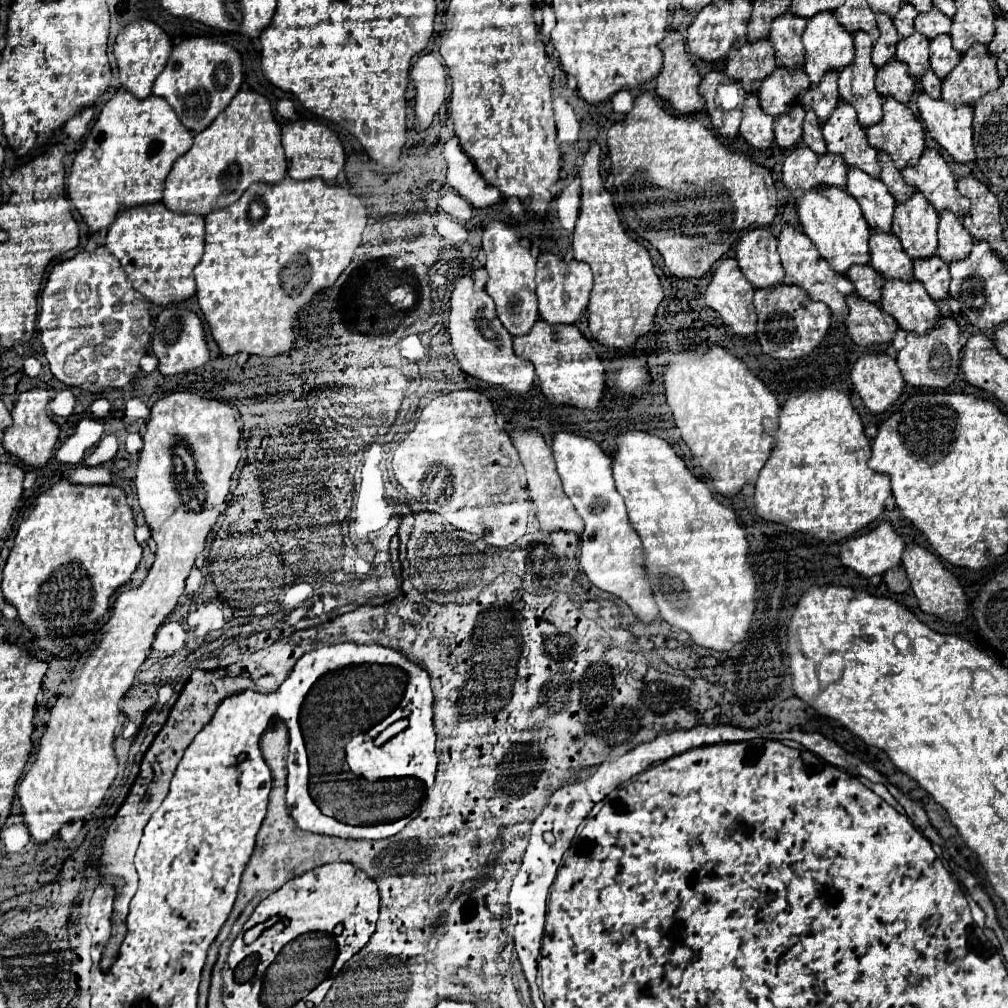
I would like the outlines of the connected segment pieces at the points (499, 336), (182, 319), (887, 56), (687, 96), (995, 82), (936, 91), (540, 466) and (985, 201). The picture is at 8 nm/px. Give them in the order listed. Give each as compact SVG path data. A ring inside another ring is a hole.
M469 276L459 278L455 282L451 296L451 314L449 314L449 336L451 336L453 356L465 374L489 386L503 388L509 396L521 396L533 386L535 370L531 362L521 360L513 352L513 338L497 320L493 298L485 290L475 288L473 278Z
M169 306L157 316L151 348L159 360L159 372L163 376L181 374L181 372L199 368L199 366L209 362L209 348L205 342L203 324L201 324L197 314L193 314L181 306Z
M885 14L877 16L877 28L881 32L875 48L873 48L873 66L883 68L887 62L895 58L895 46L899 42L899 34L893 26L893 20L887 18Z
M671 32L667 34L667 38L661 42L661 52L663 52L663 70L657 76L657 96L665 102L671 104L671 108L681 114L681 116L689 116L695 112L701 112L705 108L703 96L697 92L701 76L695 68L695 64L691 62L691 56L687 54L685 42L681 32Z
M971 46L951 78L943 82L943 100L953 106L973 106L985 94L997 90L1001 80L995 62L997 58L989 54L987 46Z
M931 70L921 78L921 88L923 92L931 94L931 98L941 98L941 82L935 78L935 74L931 74Z
M515 430L513 432L513 446L519 452L519 458L527 472L527 490L529 496L537 508L537 520L541 526L541 532L551 534L557 530L581 534L583 532L583 520L579 518L577 510L571 506L571 500L563 494L563 486L559 482L559 474L555 470L555 460L551 454L551 448L545 444L541 434L531 430Z
M973 176L959 180L957 190L971 202L971 210L963 218L963 226L975 240L989 242L991 248L999 254L1003 250L1003 228L995 194L989 192L989 188Z

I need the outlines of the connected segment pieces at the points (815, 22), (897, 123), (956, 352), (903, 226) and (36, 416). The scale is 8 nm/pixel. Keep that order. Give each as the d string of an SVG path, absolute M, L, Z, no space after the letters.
M815 14L815 18L809 18L803 32L803 46L805 72L811 84L819 84L829 70L839 72L855 60L853 36L835 22L835 14Z
M885 98L883 120L867 128L867 140L875 150L887 152L899 170L915 166L925 150L923 124L895 98Z
M941 318L941 326L931 330L931 334L907 334L907 346L897 354L897 364L909 386L921 390L945 390L955 382L959 374L961 348L963 344L959 338L957 322L953 318Z
M915 192L903 204L897 204L893 216L893 234L901 240L903 250L913 260L931 258L937 252L939 216L935 208Z
M33 388L27 392L19 394L19 400L11 412L13 416L13 426L7 428L5 438L3 438L3 448L19 458L23 464L29 468L43 468L49 464L57 438L59 438L59 426L49 418L47 414L47 402L49 402L49 392L43 388Z

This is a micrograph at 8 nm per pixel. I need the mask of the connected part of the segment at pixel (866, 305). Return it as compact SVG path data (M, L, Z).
M859 296L847 298L849 314L845 318L847 332L857 346L875 346L891 344L895 332L899 330L897 322L887 316L877 304L871 304Z

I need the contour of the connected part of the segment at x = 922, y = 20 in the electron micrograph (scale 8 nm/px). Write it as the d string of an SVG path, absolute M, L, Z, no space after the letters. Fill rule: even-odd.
M935 8L927 14L919 14L915 20L915 30L923 34L927 40L933 40L941 34L949 34L949 28L951 28L951 20L943 18L943 14L939 14Z

